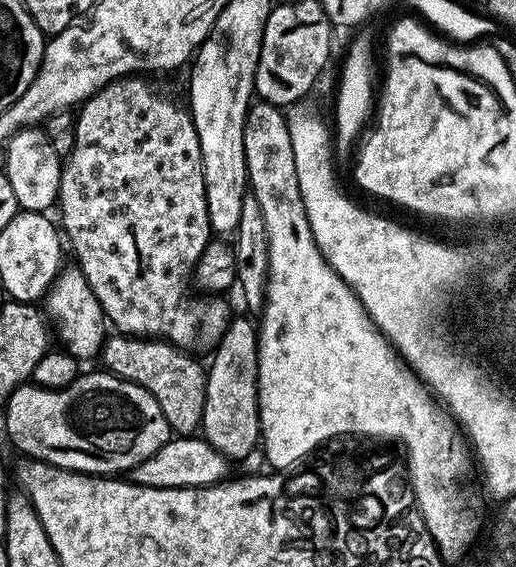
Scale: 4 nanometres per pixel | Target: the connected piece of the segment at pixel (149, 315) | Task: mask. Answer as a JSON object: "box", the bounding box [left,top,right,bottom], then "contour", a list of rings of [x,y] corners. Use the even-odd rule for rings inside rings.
{"box":[57,76,233,348],"contour":[[[124,76],[121,78],[116,78],[114,82],[111,82],[107,86],[103,86],[99,89],[94,96],[88,98],[86,102],[82,103],[78,107],[77,117],[75,121],[75,139],[73,140],[72,148],[65,155],[65,161],[62,163],[61,169],[59,171],[59,196],[57,199],[57,211],[59,210],[58,221],[61,223],[62,233],[65,235],[66,241],[69,243],[69,250],[75,253],[74,261],[77,263],[80,270],[82,270],[85,280],[89,284],[89,288],[93,288],[93,292],[97,296],[99,301],[99,307],[103,309],[106,321],[111,322],[115,325],[114,329],[120,334],[134,334],[136,336],[146,336],[148,338],[161,338],[168,342],[172,342],[177,347],[180,348],[192,348],[191,346],[207,346],[207,348],[213,348],[218,344],[219,337],[225,332],[229,319],[232,317],[233,311],[227,307],[226,297],[223,296],[199,296],[203,298],[190,298],[187,295],[187,282],[189,286],[189,279],[192,277],[193,271],[195,269],[195,263],[198,262],[201,252],[207,247],[209,237],[212,235],[212,228],[207,220],[207,205],[205,204],[205,180],[203,179],[203,165],[201,164],[201,144],[197,140],[197,132],[195,131],[195,126],[191,122],[191,111],[186,105],[178,106],[171,98],[166,98],[159,90],[154,90],[149,83],[146,82],[146,77],[143,76]]]}

